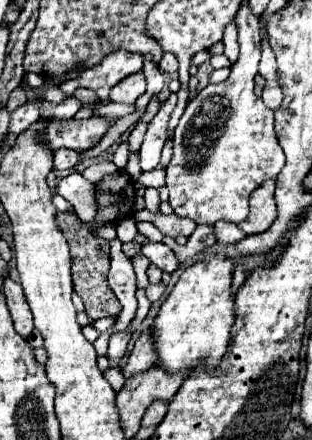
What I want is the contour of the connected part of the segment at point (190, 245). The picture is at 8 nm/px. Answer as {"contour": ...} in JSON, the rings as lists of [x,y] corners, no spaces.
{"contour":[[[210,223],[210,225],[198,225],[196,231],[190,235],[190,239],[188,239],[186,245],[178,245],[172,237],[164,237],[162,243],[166,243],[168,247],[172,247],[174,253],[176,253],[176,257],[178,257],[180,261],[186,261],[188,257],[194,257],[194,255],[198,255],[200,251],[204,253],[206,249],[210,249],[212,245],[216,245],[214,225],[212,225],[212,223]]]}

